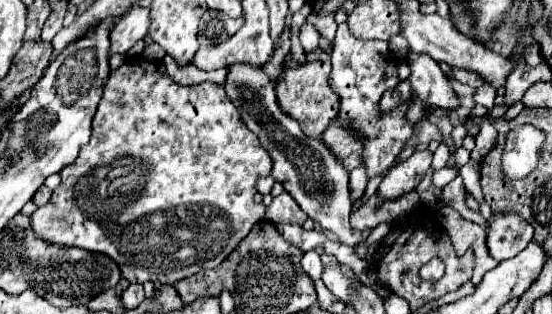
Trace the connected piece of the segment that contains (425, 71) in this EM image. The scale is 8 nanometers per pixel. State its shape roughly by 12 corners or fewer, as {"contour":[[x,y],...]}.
{"contour":[[409,53],[411,87],[445,111],[459,99],[429,55]]}

